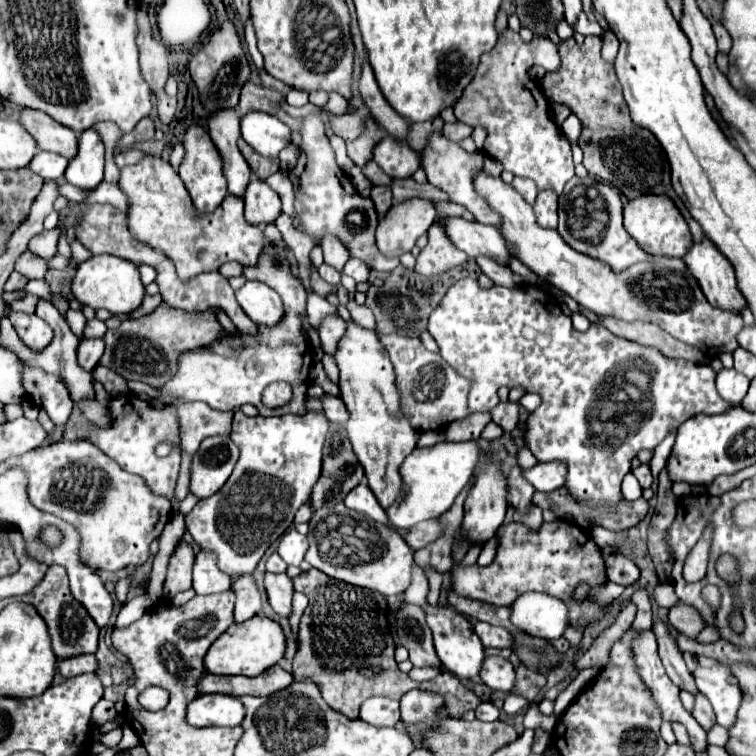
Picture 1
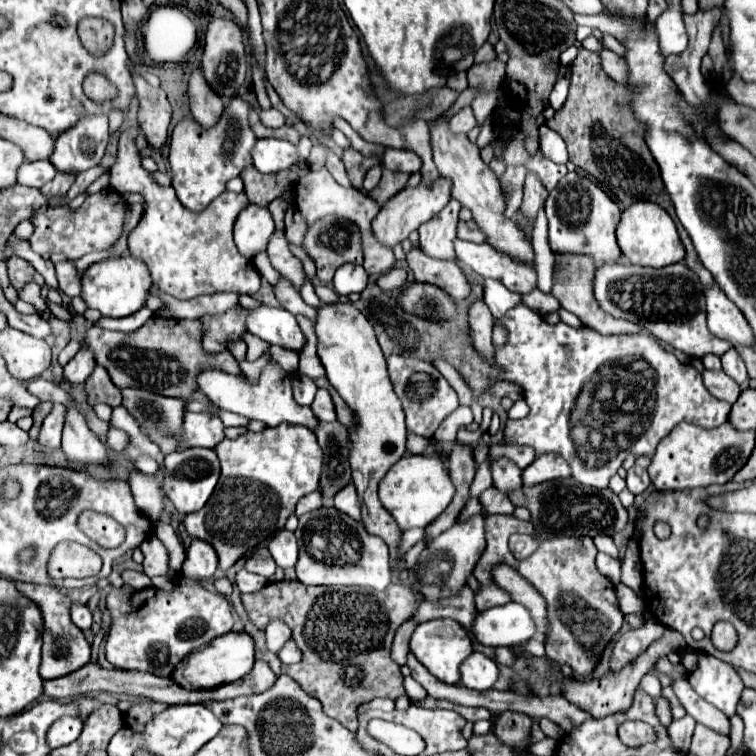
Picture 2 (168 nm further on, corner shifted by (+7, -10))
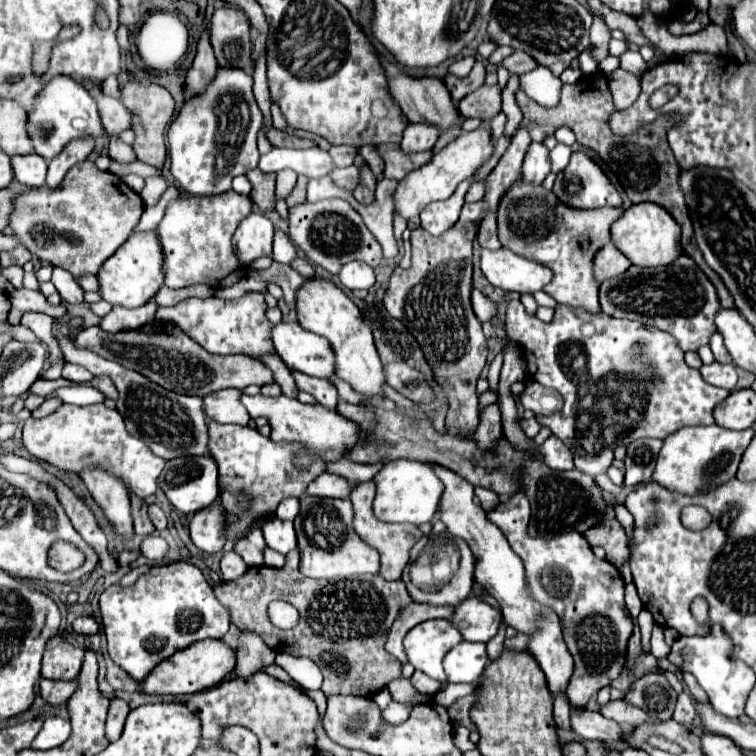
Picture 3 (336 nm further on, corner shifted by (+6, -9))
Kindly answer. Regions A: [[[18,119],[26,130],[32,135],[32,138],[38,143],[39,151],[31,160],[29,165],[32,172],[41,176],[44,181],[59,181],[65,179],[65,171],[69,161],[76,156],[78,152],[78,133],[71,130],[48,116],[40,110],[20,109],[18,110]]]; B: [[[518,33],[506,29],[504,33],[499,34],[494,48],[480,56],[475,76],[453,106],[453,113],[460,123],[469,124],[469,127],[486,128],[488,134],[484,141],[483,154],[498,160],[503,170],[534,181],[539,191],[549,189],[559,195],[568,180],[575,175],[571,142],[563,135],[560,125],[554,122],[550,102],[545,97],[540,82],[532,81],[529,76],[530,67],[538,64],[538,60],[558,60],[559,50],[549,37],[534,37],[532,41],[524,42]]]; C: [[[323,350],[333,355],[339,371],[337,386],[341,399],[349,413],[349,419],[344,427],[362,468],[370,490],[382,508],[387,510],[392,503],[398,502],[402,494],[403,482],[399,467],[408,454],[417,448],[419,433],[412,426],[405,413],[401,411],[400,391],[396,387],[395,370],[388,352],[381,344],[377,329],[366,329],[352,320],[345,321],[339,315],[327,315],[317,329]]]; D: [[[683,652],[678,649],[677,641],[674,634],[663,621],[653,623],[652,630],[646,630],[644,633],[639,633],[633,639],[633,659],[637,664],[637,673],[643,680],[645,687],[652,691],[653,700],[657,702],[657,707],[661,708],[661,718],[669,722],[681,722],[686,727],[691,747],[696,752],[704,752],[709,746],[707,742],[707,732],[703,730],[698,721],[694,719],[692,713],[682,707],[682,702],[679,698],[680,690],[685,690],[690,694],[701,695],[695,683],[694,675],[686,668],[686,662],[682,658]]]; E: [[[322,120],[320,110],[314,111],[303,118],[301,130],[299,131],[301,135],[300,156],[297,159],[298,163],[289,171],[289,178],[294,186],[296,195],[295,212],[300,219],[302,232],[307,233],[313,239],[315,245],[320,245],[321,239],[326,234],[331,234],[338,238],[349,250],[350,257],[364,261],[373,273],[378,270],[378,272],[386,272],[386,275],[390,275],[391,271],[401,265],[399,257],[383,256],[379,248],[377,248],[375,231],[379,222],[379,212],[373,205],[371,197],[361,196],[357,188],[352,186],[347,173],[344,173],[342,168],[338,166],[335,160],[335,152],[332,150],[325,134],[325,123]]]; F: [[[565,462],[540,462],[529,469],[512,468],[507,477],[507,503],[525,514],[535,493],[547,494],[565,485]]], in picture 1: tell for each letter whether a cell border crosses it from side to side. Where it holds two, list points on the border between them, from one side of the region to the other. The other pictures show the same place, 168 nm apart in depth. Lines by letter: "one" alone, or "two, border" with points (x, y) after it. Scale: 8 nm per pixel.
A: two, border (39, 151), (45, 150), (59, 153), (69, 160)
B: one
C: two, border (347, 321), (343, 334), (337, 341), (333, 355)
D: two, border (652, 630), (657, 645), (656, 651), (665, 673), (679, 690)
E: one
F: two, border (523, 469), (524, 478), (536, 491)

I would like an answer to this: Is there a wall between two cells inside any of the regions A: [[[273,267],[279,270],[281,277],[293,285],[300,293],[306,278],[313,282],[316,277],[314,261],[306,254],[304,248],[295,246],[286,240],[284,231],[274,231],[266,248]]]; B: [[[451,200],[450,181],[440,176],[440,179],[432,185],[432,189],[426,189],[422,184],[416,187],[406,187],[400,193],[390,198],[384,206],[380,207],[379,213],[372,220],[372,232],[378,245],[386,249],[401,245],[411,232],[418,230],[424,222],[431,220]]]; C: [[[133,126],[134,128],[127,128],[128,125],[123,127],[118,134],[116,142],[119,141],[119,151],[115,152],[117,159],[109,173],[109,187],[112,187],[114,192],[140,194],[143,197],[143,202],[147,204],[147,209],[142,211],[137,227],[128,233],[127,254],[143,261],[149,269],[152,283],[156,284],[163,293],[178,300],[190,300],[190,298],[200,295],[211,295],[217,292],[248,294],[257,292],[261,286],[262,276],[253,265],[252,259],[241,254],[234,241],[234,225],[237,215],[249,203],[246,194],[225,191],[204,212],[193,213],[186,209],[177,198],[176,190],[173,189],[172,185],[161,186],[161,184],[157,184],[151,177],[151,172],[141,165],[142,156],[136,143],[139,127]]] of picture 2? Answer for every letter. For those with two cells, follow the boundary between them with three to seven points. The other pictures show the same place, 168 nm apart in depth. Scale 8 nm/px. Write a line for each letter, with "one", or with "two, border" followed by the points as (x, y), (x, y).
A: two, border (289, 242), (288, 248), (302, 264), (306, 277)
B: one
C: one

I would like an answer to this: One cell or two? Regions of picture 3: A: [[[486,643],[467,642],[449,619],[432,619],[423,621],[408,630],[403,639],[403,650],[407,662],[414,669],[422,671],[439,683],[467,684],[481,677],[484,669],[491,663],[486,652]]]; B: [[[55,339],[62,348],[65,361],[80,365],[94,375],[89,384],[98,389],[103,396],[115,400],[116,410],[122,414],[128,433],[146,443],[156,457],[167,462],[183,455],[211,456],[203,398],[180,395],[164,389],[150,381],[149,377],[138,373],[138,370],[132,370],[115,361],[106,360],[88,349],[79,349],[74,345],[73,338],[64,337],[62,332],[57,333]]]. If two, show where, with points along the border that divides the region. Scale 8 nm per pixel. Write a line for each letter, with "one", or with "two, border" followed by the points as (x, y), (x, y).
A: two, border (462, 640), (442, 658), (442, 668), (447, 681)
B: two, border (94, 376), (105, 375), (113, 382), (118, 393), (117, 400)

